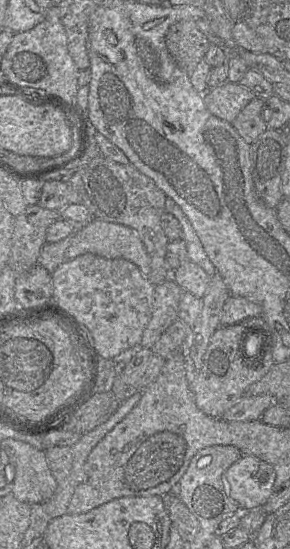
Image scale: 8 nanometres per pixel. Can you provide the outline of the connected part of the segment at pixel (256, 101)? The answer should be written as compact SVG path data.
M254 97L231 124L247 144L252 144L268 129L262 118L264 103L265 99Z

